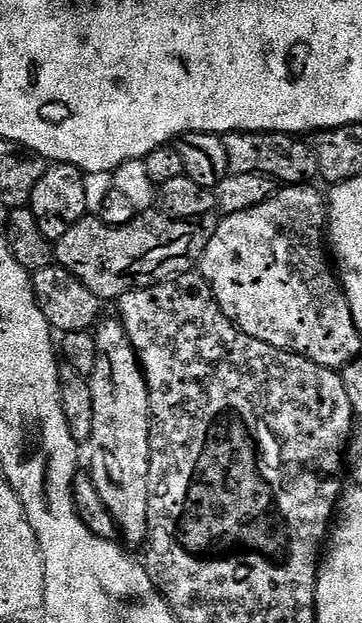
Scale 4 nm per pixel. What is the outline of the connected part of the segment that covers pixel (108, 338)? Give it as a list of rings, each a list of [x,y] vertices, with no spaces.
[[[116,317],[107,318],[96,327],[93,334],[95,368],[87,378],[94,404],[94,428],[87,443],[89,466],[93,469],[94,488],[101,490],[105,486],[105,494],[109,497],[105,502],[105,510],[113,517],[114,524],[121,529],[121,534],[125,537],[126,542],[124,545],[126,547],[141,546],[145,542],[145,537],[150,537],[151,534],[149,528],[149,511],[151,509],[151,503],[149,503],[149,494],[151,495],[149,480],[149,389],[145,383],[145,374],[141,371],[141,361],[137,359],[137,353],[123,328],[123,324]]]

